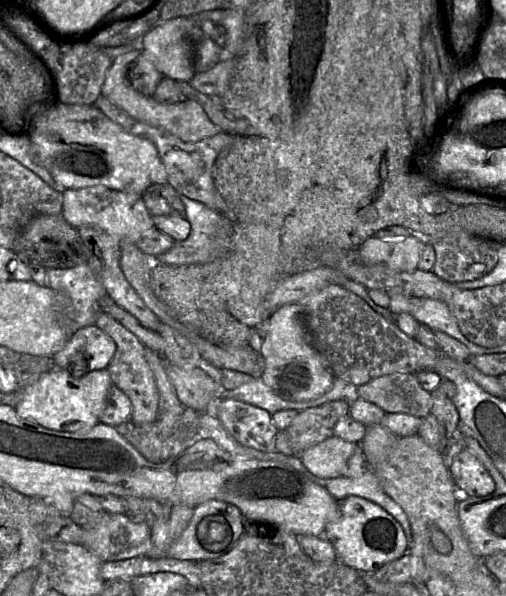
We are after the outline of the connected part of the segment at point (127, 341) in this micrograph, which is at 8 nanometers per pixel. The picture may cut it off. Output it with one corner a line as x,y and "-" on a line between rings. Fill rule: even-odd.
104,312
97,314
95,325
115,341
116,351
107,370
113,385
118,387
132,403
131,421
138,426
149,426
159,416
159,391
153,371
146,359
144,344
130,330

